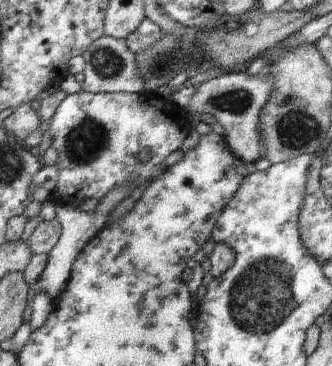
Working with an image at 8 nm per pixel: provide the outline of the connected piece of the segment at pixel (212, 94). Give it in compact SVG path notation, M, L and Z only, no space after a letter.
M267 71L263 75L247 75L247 73L227 73L221 77L215 77L203 85L197 87L195 95L191 97L185 111L209 113L215 117L215 121L225 129L223 141L229 147L229 151L239 157L245 163L257 163L267 153L259 135L259 115L269 101L271 91L275 89L275 75L269 75Z

